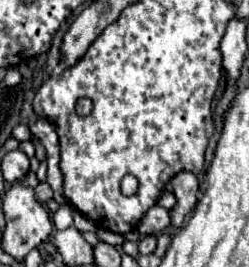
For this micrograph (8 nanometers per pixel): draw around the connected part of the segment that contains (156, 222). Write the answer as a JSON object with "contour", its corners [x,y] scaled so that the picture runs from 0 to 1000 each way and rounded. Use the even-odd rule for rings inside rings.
{"contour":[[[614,768],[614,783],[598,783],[598,798],[582,798],[582,813],[566,820],[550,865],[566,880],[631,880],[671,850],[679,850],[679,790],[647,768]]]}

